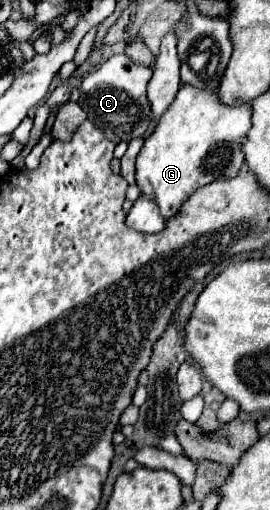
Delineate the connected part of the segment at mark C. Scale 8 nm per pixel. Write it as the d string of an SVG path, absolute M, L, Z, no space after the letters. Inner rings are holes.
M118 54L108 58L100 64L98 70L92 70L80 86L80 100L78 104L84 108L88 120L96 124L110 140L114 142L130 142L132 138L144 138L148 134L150 112L148 112L148 98L146 86L152 76L152 68L140 66L130 62L128 56Z

